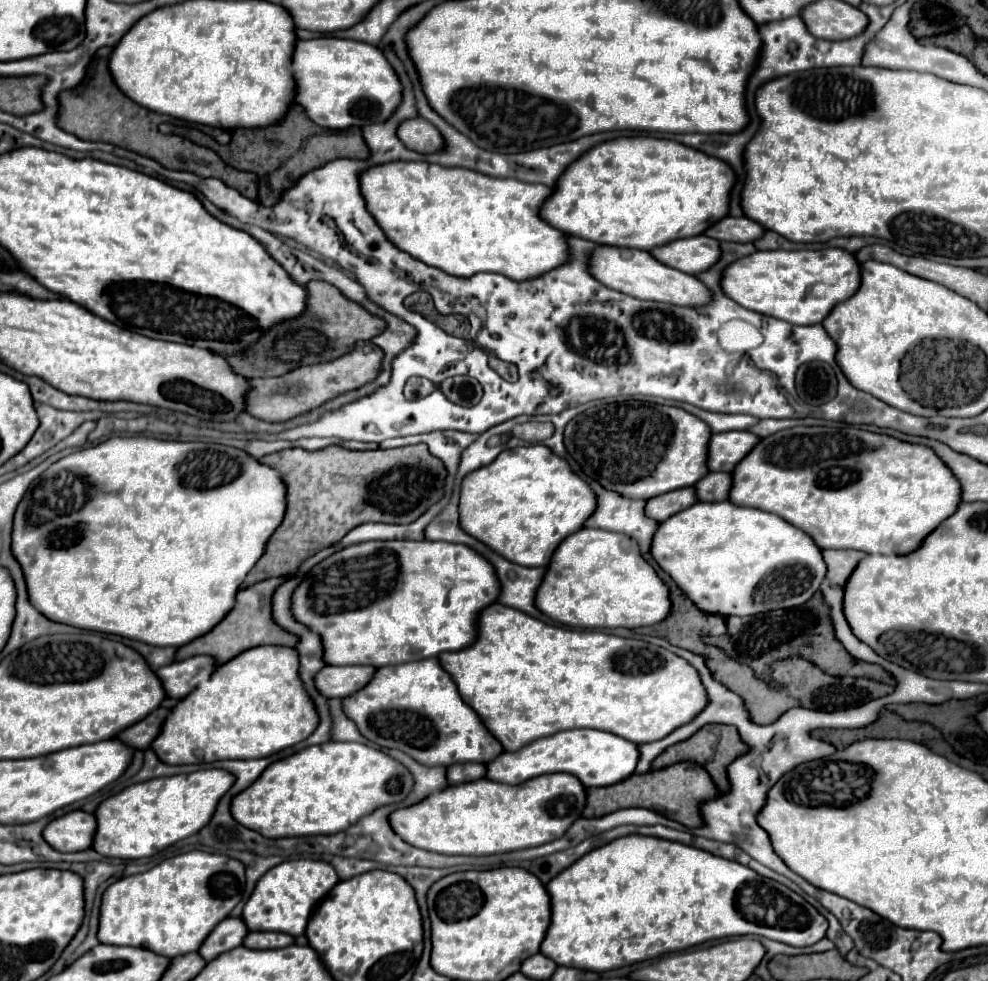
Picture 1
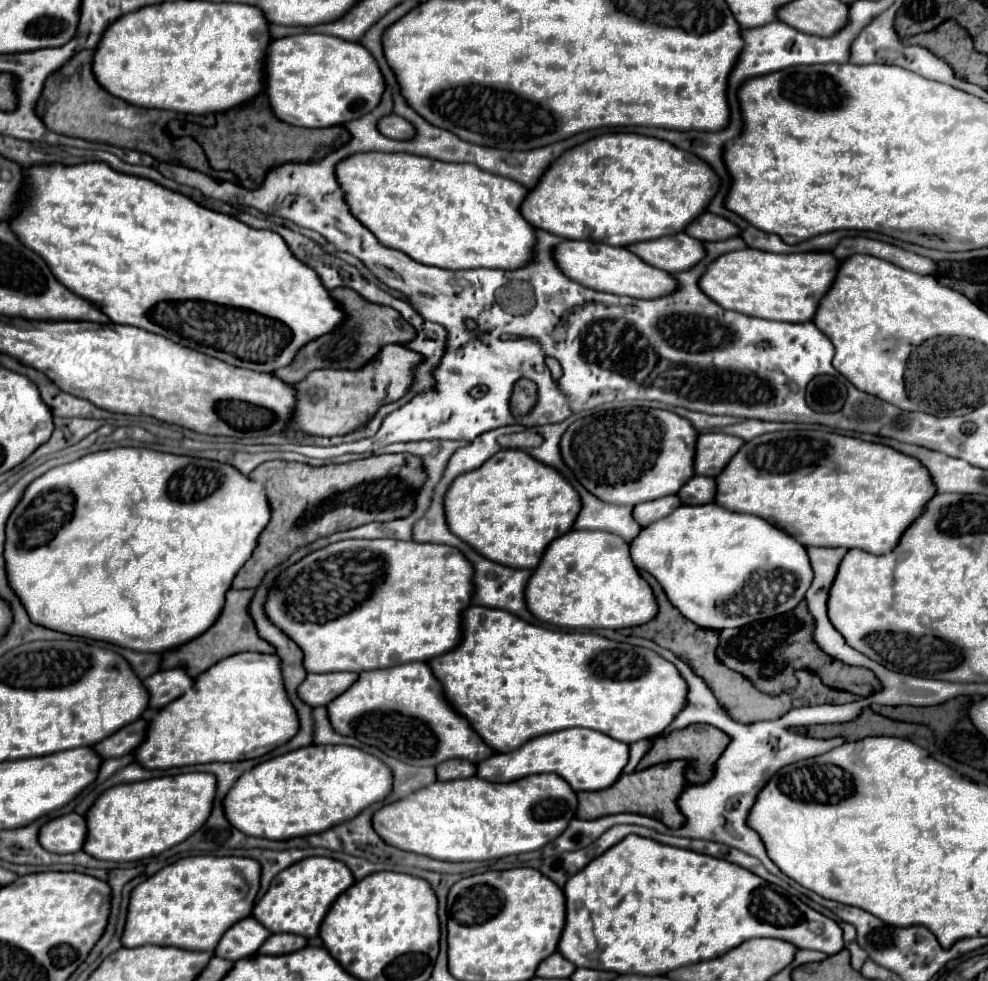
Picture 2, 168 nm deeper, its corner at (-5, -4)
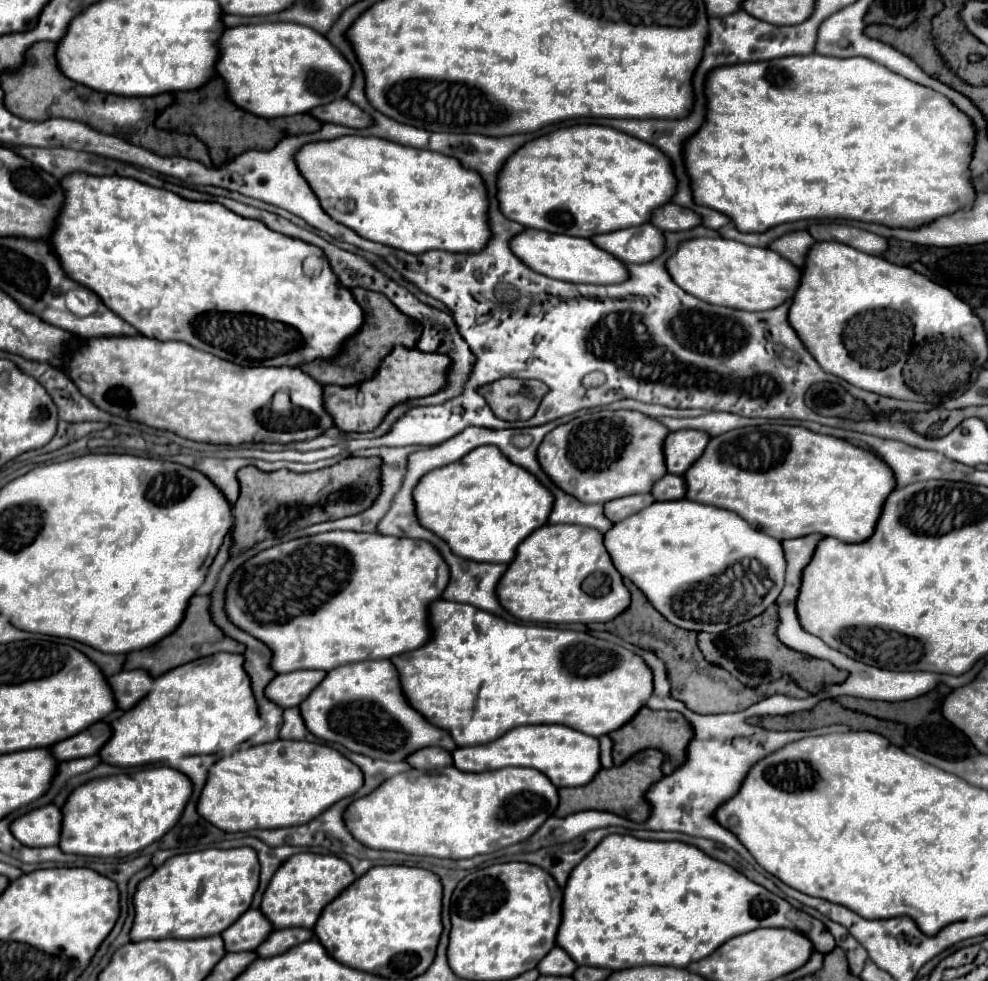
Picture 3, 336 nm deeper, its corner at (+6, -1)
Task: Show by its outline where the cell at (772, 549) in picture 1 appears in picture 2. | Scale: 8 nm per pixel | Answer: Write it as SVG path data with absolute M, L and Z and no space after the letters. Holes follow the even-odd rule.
M714 502L702 506L678 506L674 514L644 526L634 542L630 542L630 556L638 570L646 570L658 580L684 618L712 630L738 628L758 618L784 614L804 600L812 582L810 560L800 542L794 542L790 534L784 534L780 528L758 516L730 512Z

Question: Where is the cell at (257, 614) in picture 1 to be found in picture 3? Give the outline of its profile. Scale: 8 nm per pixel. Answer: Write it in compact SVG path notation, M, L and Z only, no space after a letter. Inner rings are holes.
M195 595L187 607L185 619L183 623L165 639L161 639L157 645L143 649L143 651L133 651L127 655L127 663L125 669L145 669L149 671L153 677L159 677L171 669L175 669L177 665L185 665L189 661L195 661L203 655L211 655L211 653L219 653L219 651L227 651L227 653L243 653L245 647L241 643L235 643L235 639L223 635L223 631L219 631L219 627L215 627L215 623L211 623L211 613L209 613L209 603L211 597L209 595Z

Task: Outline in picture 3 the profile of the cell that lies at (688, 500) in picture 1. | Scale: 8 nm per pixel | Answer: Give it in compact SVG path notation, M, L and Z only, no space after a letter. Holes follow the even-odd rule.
M651 493L645 495L629 495L629 497L621 497L621 499L613 499L605 505L605 515L617 523L623 521L635 513L639 513L641 509L649 507L651 503L655 503L655 497Z

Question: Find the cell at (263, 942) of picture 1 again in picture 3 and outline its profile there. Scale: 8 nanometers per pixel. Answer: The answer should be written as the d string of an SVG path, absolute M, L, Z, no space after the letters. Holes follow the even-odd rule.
M275 929L271 931L271 935L263 941L263 945L259 945L255 949L255 953L259 957L273 957L273 955L281 955L287 949L291 949L293 945L299 945L303 941L309 941L313 937L313 931L309 929Z

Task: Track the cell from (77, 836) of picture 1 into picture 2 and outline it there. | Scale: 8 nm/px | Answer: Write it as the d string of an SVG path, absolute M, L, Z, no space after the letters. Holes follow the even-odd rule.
M76 812L48 820L38 832L38 842L44 846L44 850L56 854L78 852L84 840L86 840L86 820Z

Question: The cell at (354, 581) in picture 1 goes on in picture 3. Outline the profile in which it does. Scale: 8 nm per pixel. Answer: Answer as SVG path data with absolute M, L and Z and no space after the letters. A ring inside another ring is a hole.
M329 531L329 533L319 533L311 537L301 537L293 539L281 545L275 545L267 551L261 551L253 559L249 559L243 567L239 567L231 583L227 587L227 615L229 619L241 627L243 631L249 631L253 637L261 639L267 643L273 651L273 667L277 673L291 673L300 669L316 669L331 671L335 667L347 665L347 663L357 663L357 661L369 661L369 659L391 659L395 655L413 651L423 647L431 639L431 627L429 627L429 605L437 599L441 599L445 587L449 583L449 567L441 553L431 547L431 543L423 543L417 539L395 539L379 533L355 533L355 531Z

